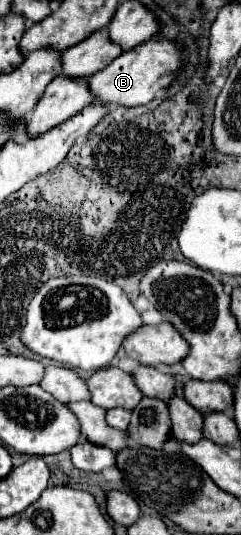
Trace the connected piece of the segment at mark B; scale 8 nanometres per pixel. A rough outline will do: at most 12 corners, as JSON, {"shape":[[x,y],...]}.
{"shape":[[141,43],[87,79],[103,105],[145,105],[181,71],[179,43]]}

